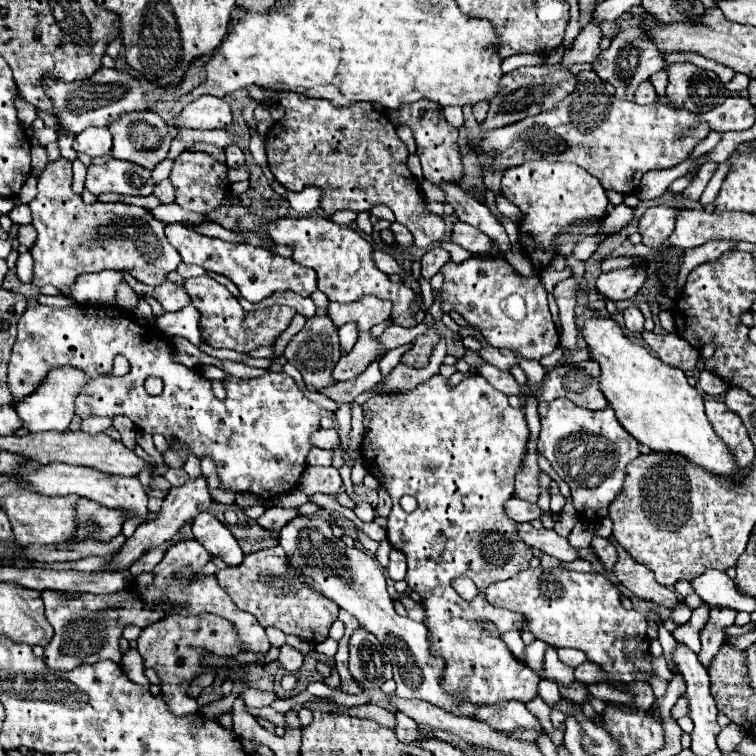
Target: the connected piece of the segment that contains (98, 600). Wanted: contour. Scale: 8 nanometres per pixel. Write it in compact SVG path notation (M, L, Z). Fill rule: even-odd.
M182 541L164 555L164 561L160 561L154 569L154 581L148 587L140 587L136 581L132 581L124 591L112 593L112 595L92 595L92 593L62 593L62 591L42 591L42 599L46 605L46 617L50 625L54 627L54 637L50 645L44 649L44 663L50 669L56 671L72 671L74 667L82 665L84 661L88 665L98 661L114 661L120 663L122 653L118 649L118 641L122 637L124 627L136 625L144 629L146 625L152 625L172 613L180 615L202 615L202 613L214 613L218 617L224 617L230 621L238 633L240 647L244 651L252 653L268 653L270 643L264 633L264 629L258 625L256 617L240 611L226 589L218 585L216 575L206 575L202 579L194 581L194 575L202 571L202 567L212 559L212 555L196 541ZM190 569L192 577L178 579L178 571ZM70 625L74 629L70 629ZM84 627L84 629L82 629Z

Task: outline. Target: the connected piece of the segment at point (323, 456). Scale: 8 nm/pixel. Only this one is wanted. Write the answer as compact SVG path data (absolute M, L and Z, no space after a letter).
M312 447L308 453L308 465L330 465L332 463L332 451Z

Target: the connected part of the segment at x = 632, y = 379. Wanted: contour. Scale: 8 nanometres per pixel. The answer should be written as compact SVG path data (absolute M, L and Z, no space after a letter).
M588 319L582 329L590 359L600 365L600 391L612 405L620 425L652 451L680 453L692 463L728 477L736 471L734 457L726 445L716 437L712 425L706 421L704 399L696 387L690 387L682 369L662 363L644 347L628 341L622 327L614 319Z

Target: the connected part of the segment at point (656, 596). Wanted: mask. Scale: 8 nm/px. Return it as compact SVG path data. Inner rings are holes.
M610 537L612 545L616 547L616 553L618 553L618 561L616 561L616 567L614 567L614 573L618 577L618 581L630 591L634 593L638 599L644 599L644 601L652 601L656 605L662 605L662 607L670 607L674 609L680 601L676 597L676 593L672 593L668 587L656 583L654 579L654 573L638 563L630 553L626 553L616 541L614 537Z

